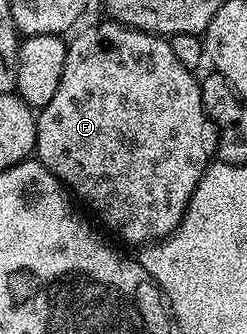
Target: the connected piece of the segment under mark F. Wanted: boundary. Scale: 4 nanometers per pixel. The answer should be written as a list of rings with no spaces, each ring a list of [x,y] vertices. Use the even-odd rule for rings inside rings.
[[[103,22],[97,27],[86,28],[76,40],[68,43],[62,81],[58,81],[58,90],[50,100],[50,105],[39,108],[36,115],[34,155],[46,170],[54,173],[54,177],[60,180],[81,204],[84,202],[118,238],[125,239],[128,243],[136,243],[135,245],[151,245],[168,238],[178,229],[198,181],[202,181],[205,169],[213,162],[216,154],[216,127],[208,119],[206,109],[202,105],[200,79],[188,72],[187,65],[176,56],[176,51],[168,44],[171,42],[167,38],[150,35],[147,31],[134,31],[130,27],[123,27],[120,23]]]

